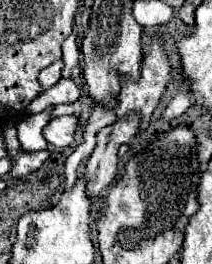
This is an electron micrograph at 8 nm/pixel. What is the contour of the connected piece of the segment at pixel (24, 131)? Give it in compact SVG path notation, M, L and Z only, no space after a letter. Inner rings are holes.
M47 107L17 123L17 137L25 151L41 151L49 147L49 141L43 137L43 127L51 121L51 111L53 107Z

